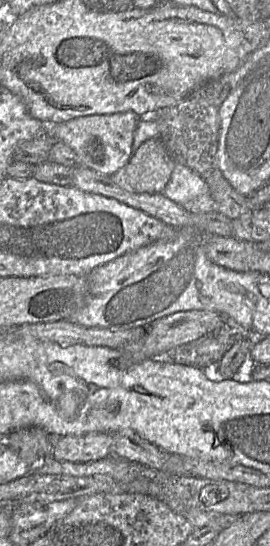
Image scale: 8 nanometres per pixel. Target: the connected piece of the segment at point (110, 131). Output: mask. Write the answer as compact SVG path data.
M133 112L91 115L51 124L52 137L68 145L78 157L78 166L112 176L124 167L133 154L133 137L140 116Z

